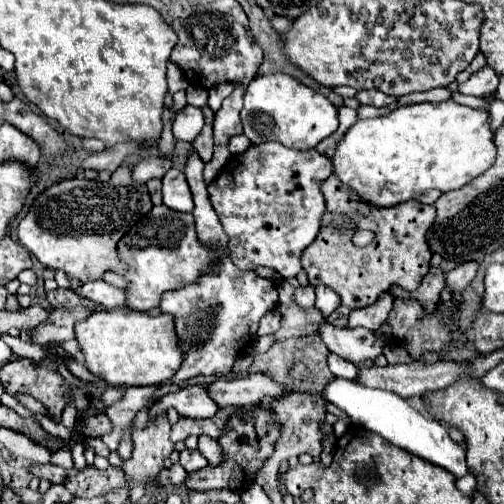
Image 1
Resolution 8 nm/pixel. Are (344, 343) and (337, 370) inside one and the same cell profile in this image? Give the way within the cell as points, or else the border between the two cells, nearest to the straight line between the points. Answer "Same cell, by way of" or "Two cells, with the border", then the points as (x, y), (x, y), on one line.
Two cells, with the border (331, 353), (337, 354), (338, 356), (340, 356), (340, 358), (348, 360), (348, 362), (352, 362), (352, 364), (355, 364), (359, 369)

